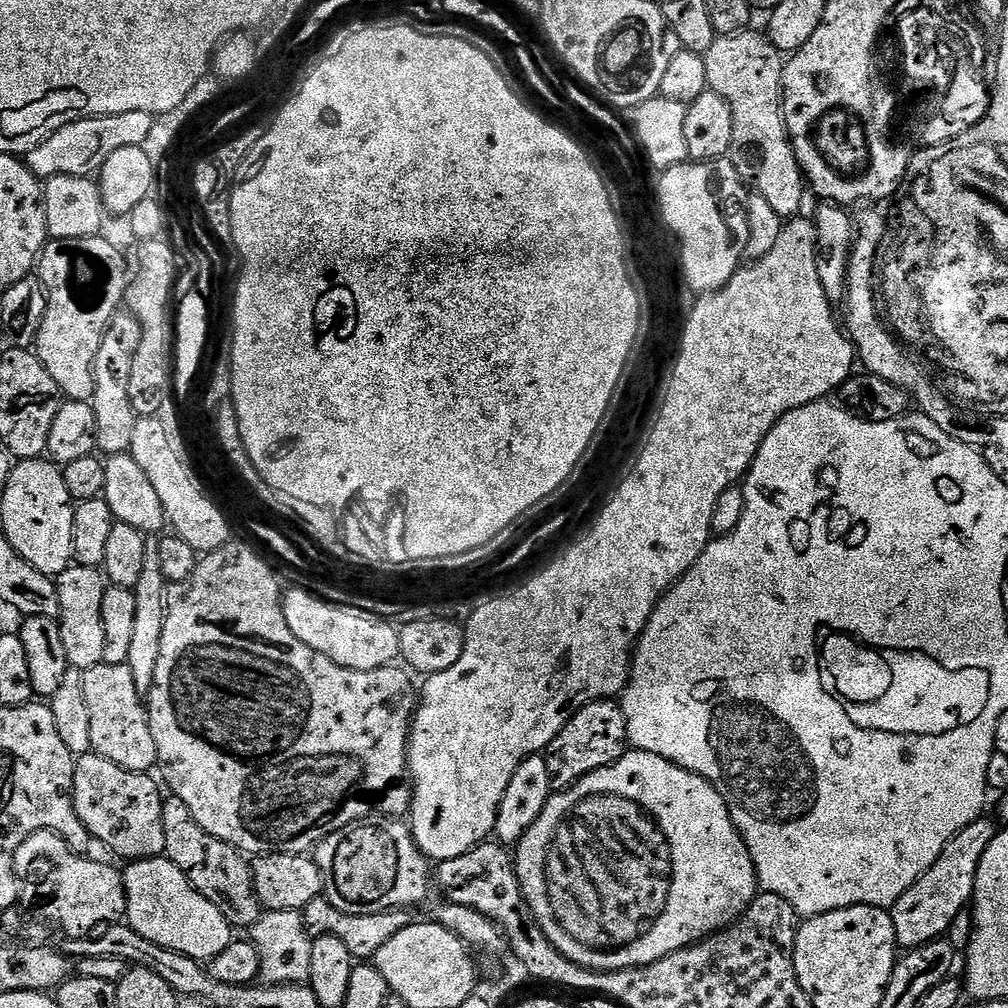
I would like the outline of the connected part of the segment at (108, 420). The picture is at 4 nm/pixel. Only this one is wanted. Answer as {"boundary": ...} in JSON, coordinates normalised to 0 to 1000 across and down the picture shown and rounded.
{"boundary":[[[116,312],[103,328],[101,343],[97,343],[97,355],[93,355],[93,391],[89,400],[93,407],[95,442],[104,453],[130,449],[131,446],[137,414],[129,399],[129,367],[139,338],[139,320],[129,312]]]}

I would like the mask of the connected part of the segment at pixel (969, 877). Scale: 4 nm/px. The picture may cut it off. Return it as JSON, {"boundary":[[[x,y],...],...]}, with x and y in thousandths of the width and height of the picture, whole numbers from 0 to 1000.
{"boundary":[[[970,813],[942,831],[935,847],[931,847],[931,855],[927,855],[927,859],[923,859],[923,863],[919,863],[919,867],[915,867],[915,871],[911,871],[911,875],[907,875],[907,879],[903,879],[903,883],[899,883],[899,887],[887,895],[883,904],[890,941],[913,940],[924,933],[934,932],[939,926],[942,915],[946,915],[946,911],[950,911],[950,907],[963,898],[974,847],[978,847],[978,839],[982,839],[990,824],[989,814],[980,813]]]}

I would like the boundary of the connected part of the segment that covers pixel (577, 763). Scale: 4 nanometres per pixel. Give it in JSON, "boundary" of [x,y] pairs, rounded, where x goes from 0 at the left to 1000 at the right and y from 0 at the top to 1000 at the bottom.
{"boundary":[[[610,693],[590,694],[568,708],[538,749],[549,783],[559,784],[572,778],[581,768],[613,756],[613,752],[617,752],[624,742],[621,712],[614,697]]]}

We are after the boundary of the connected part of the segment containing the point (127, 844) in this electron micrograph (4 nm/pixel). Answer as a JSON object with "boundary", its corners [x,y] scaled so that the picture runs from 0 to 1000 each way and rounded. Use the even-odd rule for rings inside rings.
{"boundary":[[[92,745],[75,751],[73,804],[92,834],[104,837],[120,854],[148,853],[163,848],[165,830],[161,827],[161,800],[164,787],[154,773],[154,769],[146,766],[125,764],[117,760],[117,756],[109,756],[109,752],[101,752]]]}

